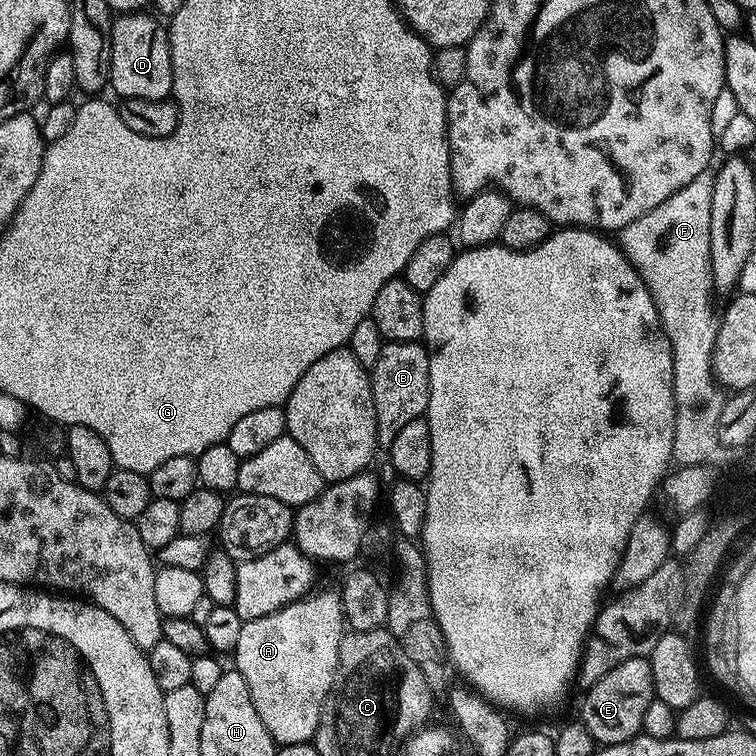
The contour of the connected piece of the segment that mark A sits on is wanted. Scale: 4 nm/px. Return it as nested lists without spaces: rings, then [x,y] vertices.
[[[339,591],[319,592],[296,600],[276,612],[266,614],[262,618],[245,620],[242,634],[238,637],[238,646],[234,653],[235,671],[246,678],[246,686],[250,686],[250,698],[254,702],[254,710],[258,710],[258,718],[270,730],[277,745],[306,744],[315,737],[324,704],[328,700],[328,693],[336,683],[338,670],[338,654],[346,635],[346,621],[344,607],[340,601]]]

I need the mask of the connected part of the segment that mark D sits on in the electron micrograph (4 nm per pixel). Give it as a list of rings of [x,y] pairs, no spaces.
[[[147,11],[125,12],[112,21],[112,45],[110,46],[111,91],[116,91],[120,98],[146,98],[147,100],[166,100],[172,96],[172,59],[167,27],[155,15],[147,16]]]

